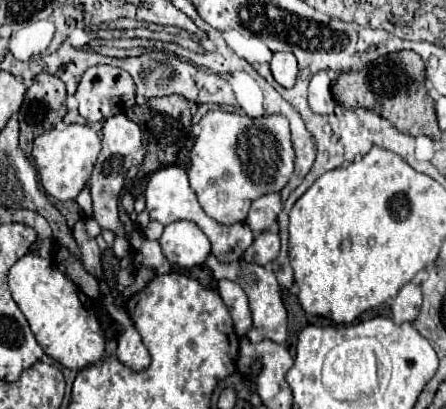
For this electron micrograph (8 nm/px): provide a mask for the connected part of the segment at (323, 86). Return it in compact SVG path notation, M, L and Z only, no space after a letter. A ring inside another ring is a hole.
M319 71L317 75L313 75L311 83L309 83L309 107L315 113L333 113L335 109L335 99L331 95L331 79L327 75L327 71Z

